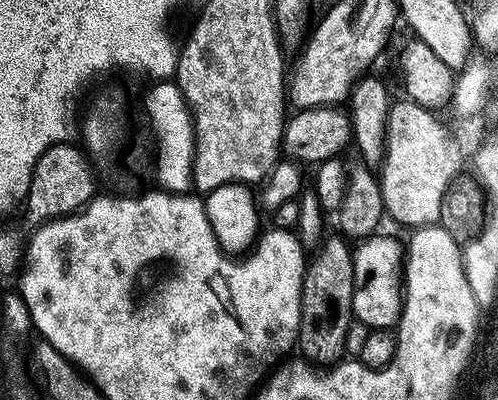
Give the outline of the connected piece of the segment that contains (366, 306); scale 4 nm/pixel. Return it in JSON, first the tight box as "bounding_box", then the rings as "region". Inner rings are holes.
{"bounding_box":[352,233,404,330],"region":[[[375,233],[362,240],[352,252],[354,285],[352,297],[353,316],[372,330],[390,330],[401,317],[403,306],[403,279],[401,270],[404,248],[393,237]]]}

